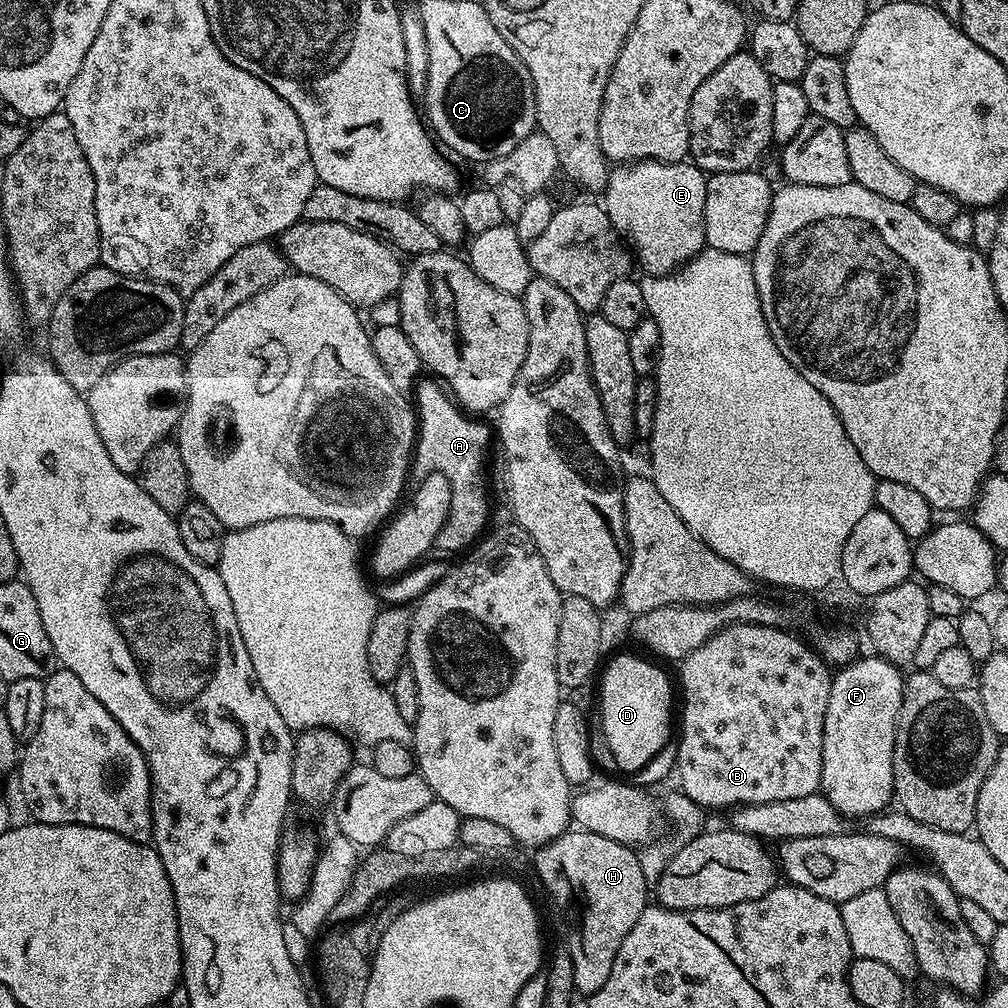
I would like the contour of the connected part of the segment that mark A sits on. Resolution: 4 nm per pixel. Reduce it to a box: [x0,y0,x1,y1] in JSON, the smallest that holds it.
[414,379,488,552]

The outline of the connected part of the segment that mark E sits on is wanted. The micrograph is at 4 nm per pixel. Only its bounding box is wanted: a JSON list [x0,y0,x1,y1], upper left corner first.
[602,160,708,276]

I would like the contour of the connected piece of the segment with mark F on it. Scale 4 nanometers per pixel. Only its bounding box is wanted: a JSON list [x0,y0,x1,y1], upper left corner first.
[820,655,906,817]

